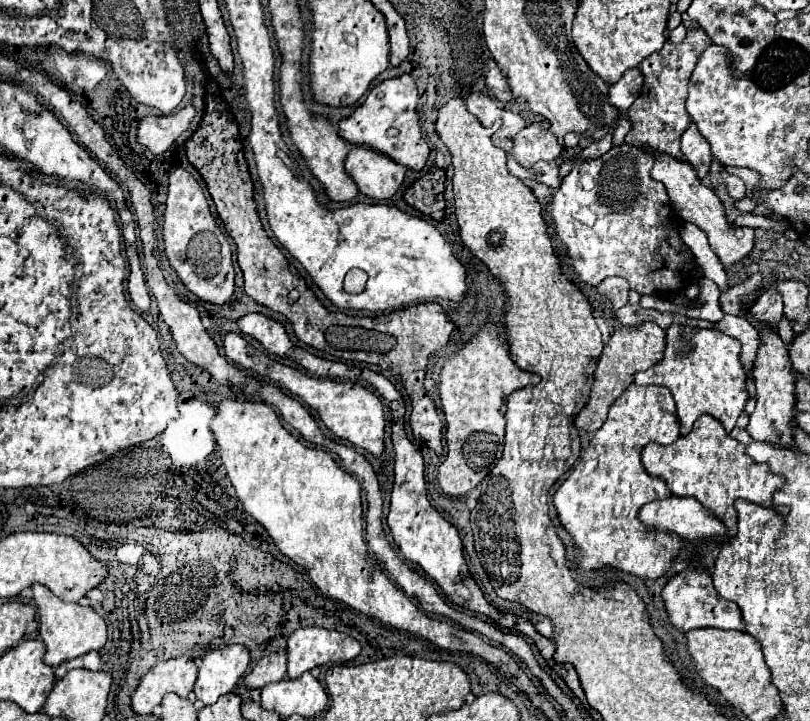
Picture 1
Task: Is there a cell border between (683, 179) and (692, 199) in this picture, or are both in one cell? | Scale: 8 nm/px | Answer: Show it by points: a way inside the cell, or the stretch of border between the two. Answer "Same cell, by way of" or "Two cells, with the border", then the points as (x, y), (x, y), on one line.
Same cell, by way of (685, 189)

